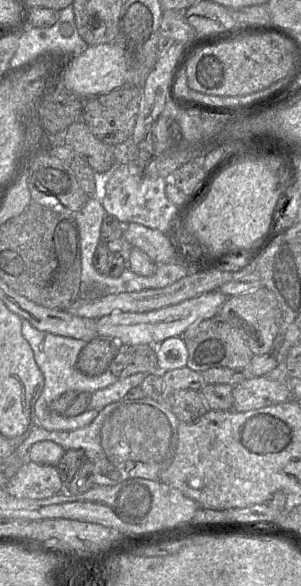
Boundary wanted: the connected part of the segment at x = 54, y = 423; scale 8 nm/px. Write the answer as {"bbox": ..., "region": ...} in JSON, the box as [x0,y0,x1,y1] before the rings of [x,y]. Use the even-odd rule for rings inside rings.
{"bbox":[22,320,118,431],"region":[[[22,320],[22,334],[30,344],[34,359],[44,377],[43,390],[33,406],[33,426],[48,431],[73,431],[89,425],[97,416],[99,410],[87,410],[75,417],[66,417],[51,412],[50,404],[63,393],[74,391],[76,393],[94,393],[115,383],[118,377],[107,370],[98,376],[86,376],[77,368],[77,360],[87,341],[70,337],[58,336],[34,328],[27,320]]]}

